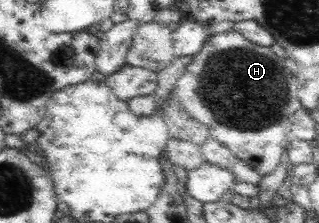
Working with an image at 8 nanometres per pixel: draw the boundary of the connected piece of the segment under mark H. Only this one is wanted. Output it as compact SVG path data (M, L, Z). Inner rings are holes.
M233 30L210 36L203 48L190 56L175 87L171 99L187 113L187 117L206 126L210 138L226 147L234 156L257 169L262 175L275 170L291 142L289 118L302 108L298 98L299 86L293 66L271 52L270 47L257 46Z

